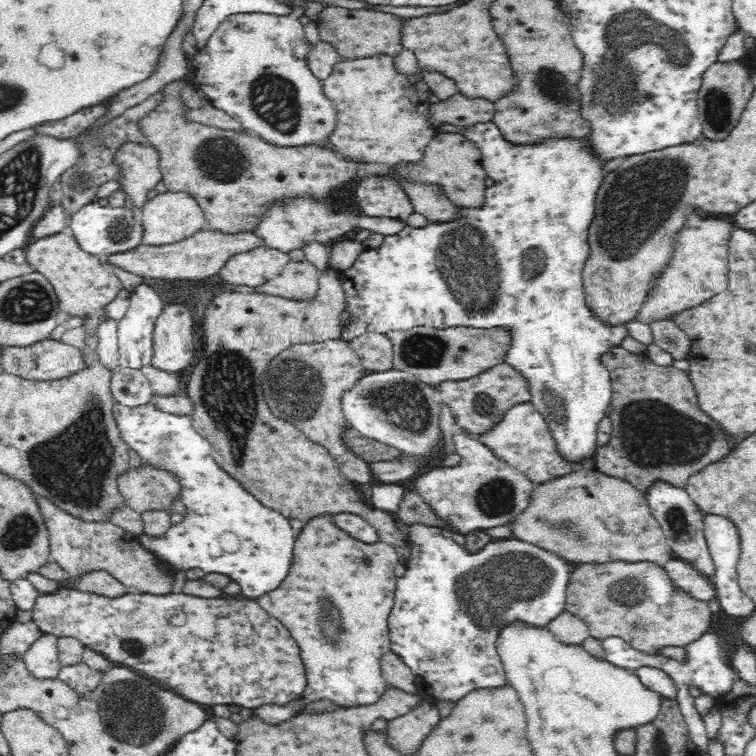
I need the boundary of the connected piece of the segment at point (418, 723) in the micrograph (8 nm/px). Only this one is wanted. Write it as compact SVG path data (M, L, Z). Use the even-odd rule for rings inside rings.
M433 703L418 706L414 712L388 721L391 738L400 748L416 748L416 744L432 732L442 717Z

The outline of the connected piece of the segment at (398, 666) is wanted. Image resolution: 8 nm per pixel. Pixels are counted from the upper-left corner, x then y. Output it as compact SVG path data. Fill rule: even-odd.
M392 649L380 657L381 675L389 687L396 687L405 691L416 691L415 674L404 661L404 657L397 655Z

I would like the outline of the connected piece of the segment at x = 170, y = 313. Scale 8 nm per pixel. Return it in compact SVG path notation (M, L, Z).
M168 302L154 327L152 366L168 372L186 368L194 356L194 308L190 302Z

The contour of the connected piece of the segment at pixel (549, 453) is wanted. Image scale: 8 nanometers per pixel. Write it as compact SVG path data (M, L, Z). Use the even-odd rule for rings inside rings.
M531 402L516 404L509 408L504 418L494 427L487 428L486 431L462 430L464 436L472 437L477 444L484 445L484 448L488 449L498 460L514 470L522 472L533 483L546 483L572 472L572 467L566 466L554 455L553 439L549 434L548 423Z

